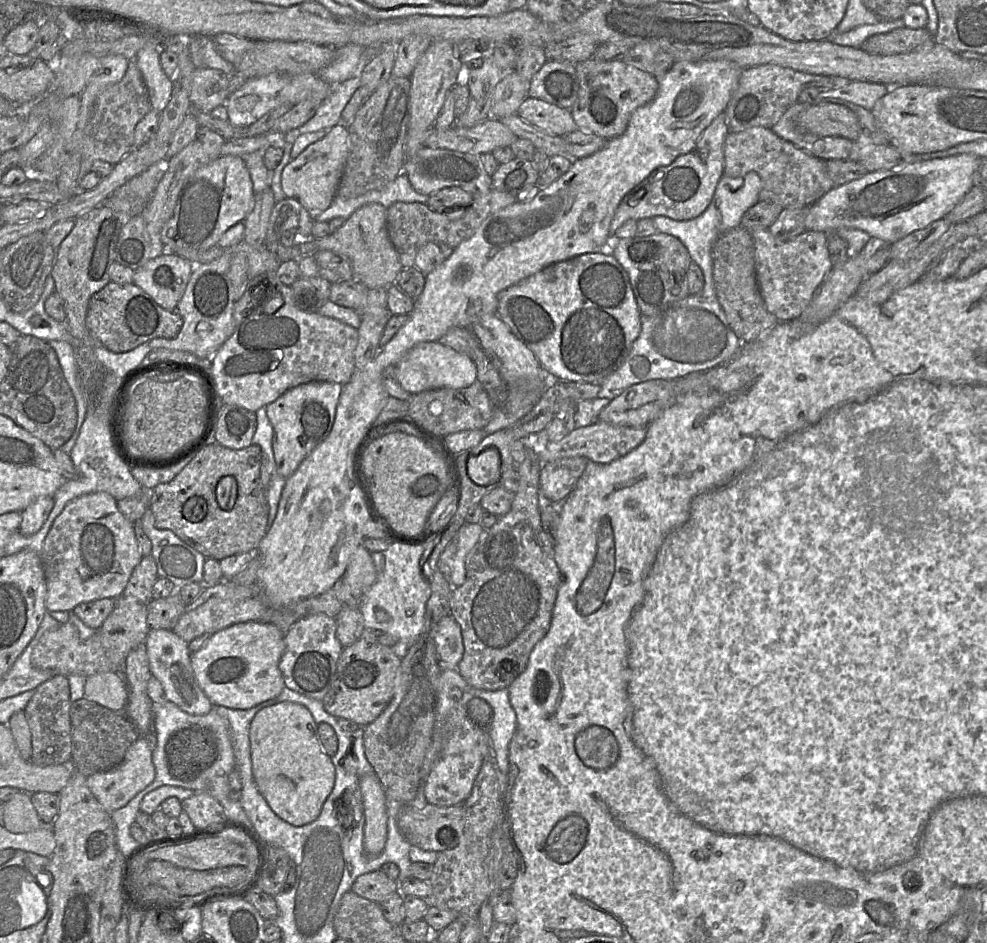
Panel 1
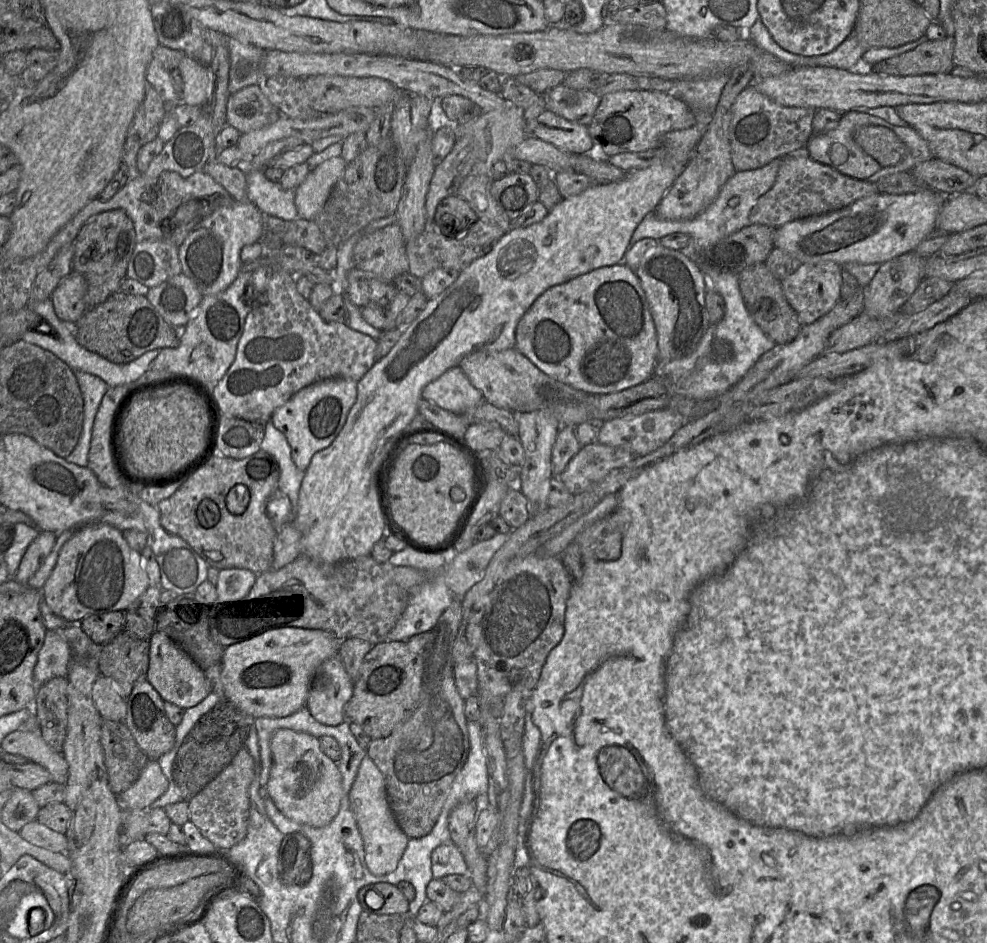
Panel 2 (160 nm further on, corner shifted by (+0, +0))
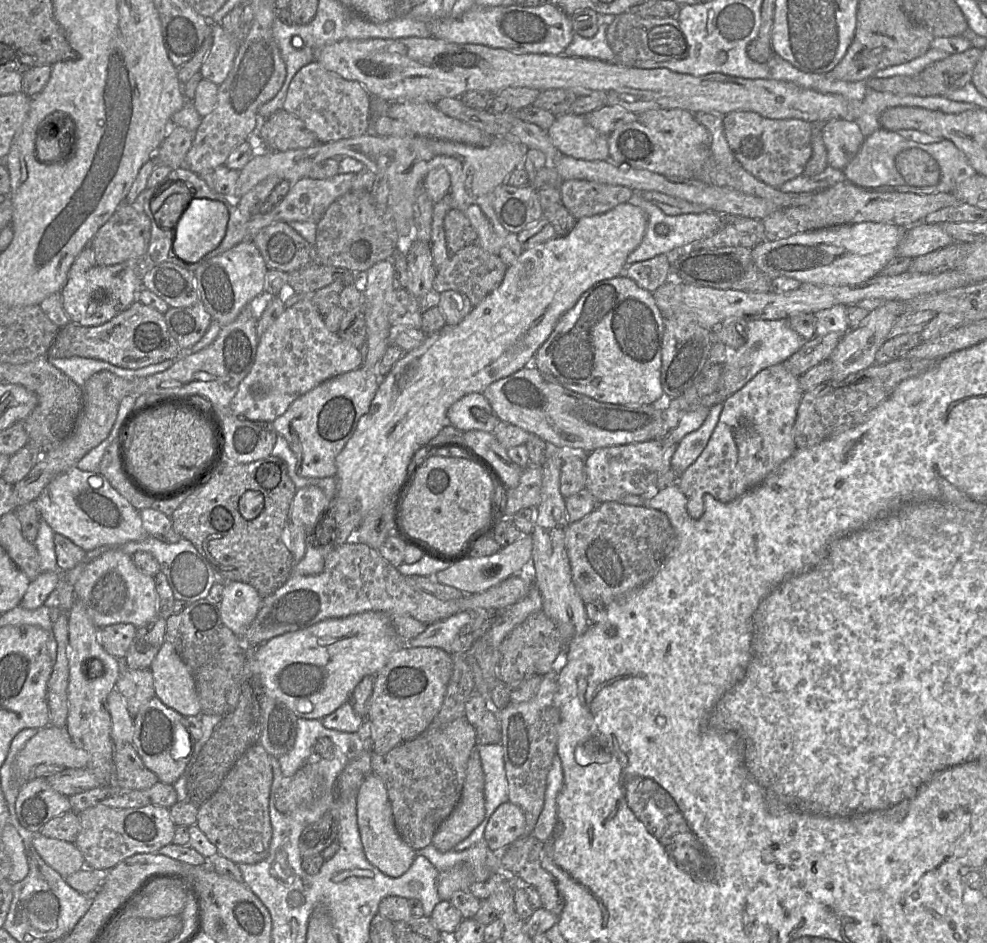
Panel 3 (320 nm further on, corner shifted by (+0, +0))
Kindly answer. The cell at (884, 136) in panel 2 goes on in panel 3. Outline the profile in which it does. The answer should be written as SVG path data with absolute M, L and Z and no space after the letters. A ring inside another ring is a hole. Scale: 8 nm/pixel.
M919 148L901 151L896 156L896 166L906 184L913 187L933 186L941 179L939 164Z

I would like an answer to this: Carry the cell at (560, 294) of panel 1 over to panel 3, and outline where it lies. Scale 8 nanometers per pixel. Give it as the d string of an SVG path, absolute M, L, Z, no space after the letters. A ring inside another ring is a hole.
M618 275L614 278L595 283L582 294L576 305L559 319L548 339L537 350L532 362L547 381L559 384L596 401L617 405L654 405L664 396L660 380L662 366L661 343L664 327L664 318L656 305L654 294L639 287L628 276Z

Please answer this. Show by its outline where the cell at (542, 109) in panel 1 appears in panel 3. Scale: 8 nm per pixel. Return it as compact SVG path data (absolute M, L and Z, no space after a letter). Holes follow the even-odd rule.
M570 112L556 116L555 122L547 130L554 146L563 154L582 160L609 160L608 137L595 129L584 118Z

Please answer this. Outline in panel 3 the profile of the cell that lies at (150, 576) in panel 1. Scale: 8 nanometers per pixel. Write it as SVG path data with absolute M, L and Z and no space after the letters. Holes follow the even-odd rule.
M158 616L144 627L138 627L129 650L122 661L129 669L150 669L151 663L165 641L166 620Z

